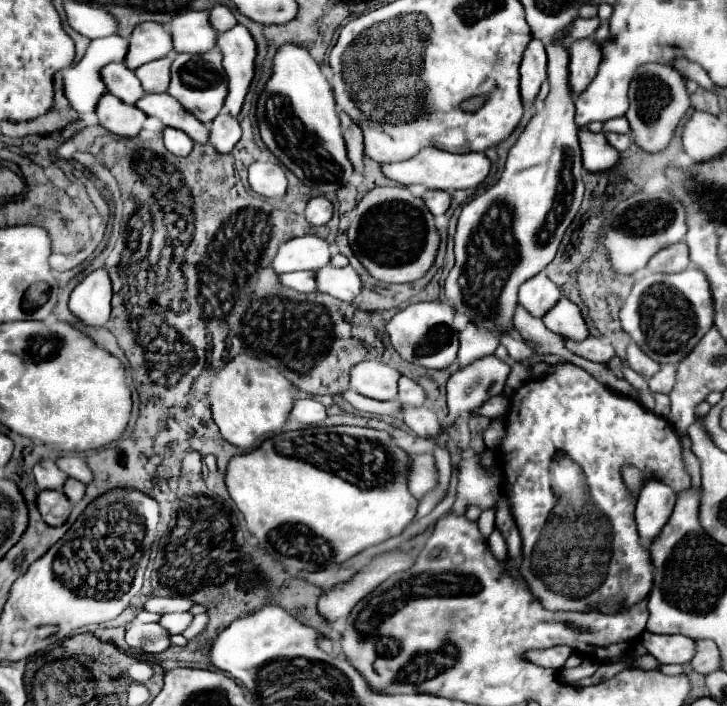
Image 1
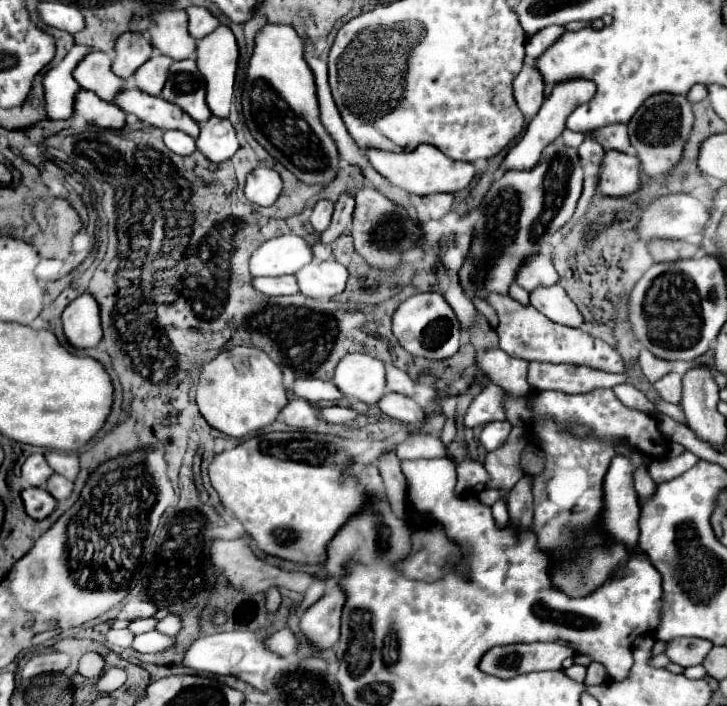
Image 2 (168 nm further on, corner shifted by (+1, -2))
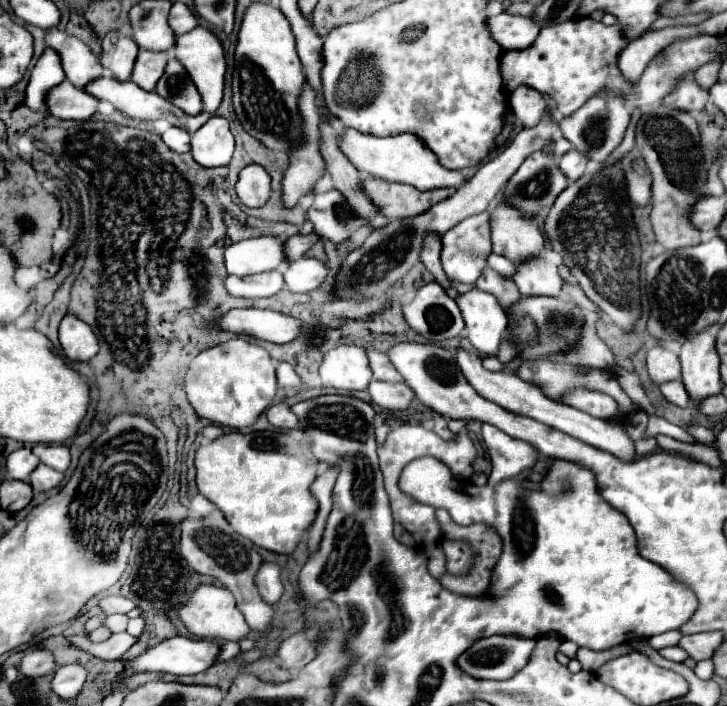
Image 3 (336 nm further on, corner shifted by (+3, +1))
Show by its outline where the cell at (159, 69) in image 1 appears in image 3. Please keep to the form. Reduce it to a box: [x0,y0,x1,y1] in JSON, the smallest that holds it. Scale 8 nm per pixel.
[131,50,171,90]

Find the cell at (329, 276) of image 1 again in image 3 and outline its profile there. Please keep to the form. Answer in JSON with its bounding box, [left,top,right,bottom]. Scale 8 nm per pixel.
[283,256,327,294]

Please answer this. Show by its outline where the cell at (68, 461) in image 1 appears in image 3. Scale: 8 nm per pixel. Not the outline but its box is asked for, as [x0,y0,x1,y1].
[31,444,71,472]

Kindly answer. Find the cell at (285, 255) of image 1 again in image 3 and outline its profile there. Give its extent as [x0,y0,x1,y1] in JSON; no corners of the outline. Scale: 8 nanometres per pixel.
[223,236,287,276]

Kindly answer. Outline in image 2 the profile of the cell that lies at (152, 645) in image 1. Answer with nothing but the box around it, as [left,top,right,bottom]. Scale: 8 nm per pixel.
[107,629,135,647]

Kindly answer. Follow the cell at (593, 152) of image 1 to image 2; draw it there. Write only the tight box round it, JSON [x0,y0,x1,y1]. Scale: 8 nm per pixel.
[597,151,639,195]

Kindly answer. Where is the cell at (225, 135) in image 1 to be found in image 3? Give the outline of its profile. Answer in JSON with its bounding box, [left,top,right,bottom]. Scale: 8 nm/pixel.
[191,116,235,168]

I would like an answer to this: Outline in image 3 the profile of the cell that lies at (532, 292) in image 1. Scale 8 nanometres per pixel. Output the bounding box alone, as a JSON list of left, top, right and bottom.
[489,202,545,264]

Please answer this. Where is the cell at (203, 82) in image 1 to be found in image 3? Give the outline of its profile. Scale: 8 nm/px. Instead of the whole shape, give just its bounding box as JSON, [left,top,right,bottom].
[155,58,203,114]

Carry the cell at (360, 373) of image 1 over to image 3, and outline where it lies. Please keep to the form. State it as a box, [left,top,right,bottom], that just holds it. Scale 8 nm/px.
[319,346,373,390]

